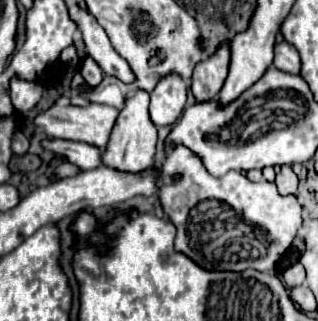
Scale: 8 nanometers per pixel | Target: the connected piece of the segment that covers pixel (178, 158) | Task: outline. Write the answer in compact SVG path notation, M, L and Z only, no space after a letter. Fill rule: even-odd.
M178 146L176 150L172 150L164 164L162 164L162 190L160 190L160 202L164 206L164 210L168 212L168 218L174 222L174 226L178 228L178 234L176 234L176 250L178 252L184 252L186 256L190 256L198 266L206 268L206 270L234 270L234 272L242 272L242 270L248 270L248 268L254 268L254 270L260 270L260 272L268 272L274 268L274 264L277 264L282 254L290 248L294 236L298 234L298 228L302 224L302 206L298 202L298 198L294 194L288 194L288 196L282 196L278 192L278 188L274 182L268 182L262 180L260 182L252 182L242 174L242 172L232 172L232 174L226 174L226 176L220 176L220 178L214 178L206 172L206 168L202 166L200 158L194 156L188 148L184 146ZM172 174L182 174L178 182L172 182L170 176ZM202 200L220 200L224 202L224 206L228 204L234 214L232 216L212 216L210 220L210 230L192 230L190 232L190 210L196 208ZM252 228L260 228L266 236L266 240L260 244L254 236L252 236Z

